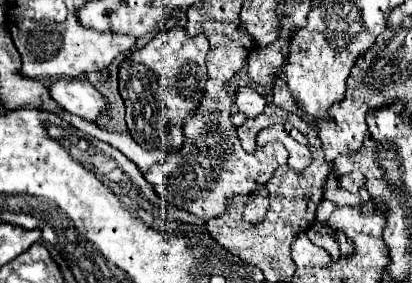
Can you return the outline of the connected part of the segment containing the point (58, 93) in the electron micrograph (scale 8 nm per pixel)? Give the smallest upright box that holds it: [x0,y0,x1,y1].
[50,80,108,124]

